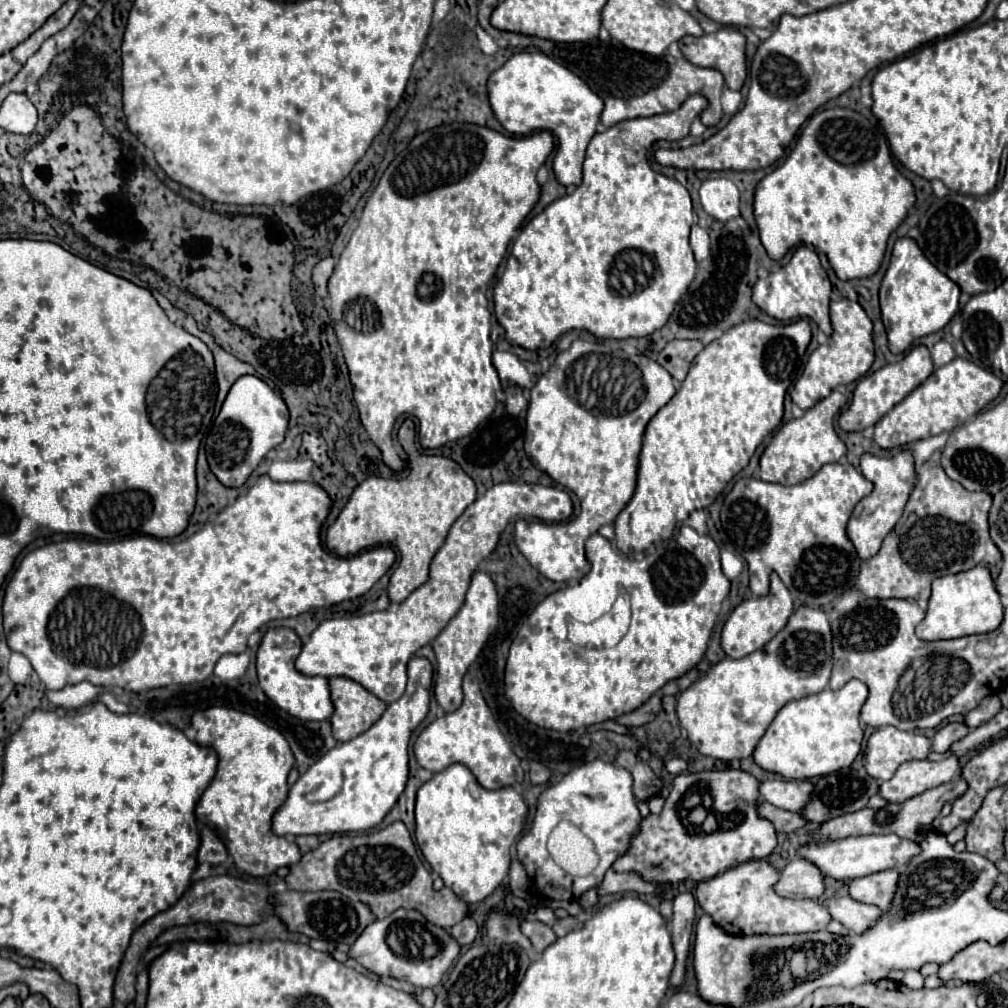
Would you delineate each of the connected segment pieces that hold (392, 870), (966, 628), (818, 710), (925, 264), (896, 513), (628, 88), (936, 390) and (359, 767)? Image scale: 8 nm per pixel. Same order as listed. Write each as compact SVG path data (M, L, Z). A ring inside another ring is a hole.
M394 821L376 833L332 835L330 839L322 841L318 849L304 853L304 857L290 867L286 883L288 889L296 891L340 891L354 901L368 903L378 919L406 907L418 909L430 923L450 929L470 913L468 905L448 887L442 891L432 889L432 877L418 857L410 833L402 821Z
M976 565L970 571L938 577L932 583L932 597L924 621L916 627L916 635L924 641L956 639L964 635L990 633L1002 623L1002 603L986 565Z
M850 679L838 691L826 687L820 693L788 701L758 741L752 753L754 761L762 769L778 773L786 779L808 779L850 767L860 753L864 733L860 727L860 709L866 697L868 687L858 679Z
M900 237L894 243L890 267L880 287L880 309L890 341L890 351L896 355L904 353L916 339L940 331L959 311L960 295L958 285L926 259L914 239Z
M908 449L892 455L892 457L876 457L872 453L864 453L860 457L860 473L874 483L874 489L870 495L858 501L854 507L850 519L848 519L848 539L854 543L854 549L860 559L870 559L878 553L884 537L892 531L896 521L900 519L904 505L912 493L916 473L914 473L914 457Z
M598 39L588 43L576 43L576 45L560 45L552 41L536 41L540 49L552 57L552 51L556 59L570 67L580 79L588 83L588 87L604 101L604 109L600 113L600 121L604 127L612 127L624 119L634 117L648 117L658 113L676 111L688 95L700 93L708 99L708 107L701 114L701 121L710 127L716 125L722 117L720 107L720 93L724 87L722 73L716 69L702 69L694 67L684 57L674 59L670 55L662 57L650 57L632 49L626 49L624 45L612 41L602 43Z
M954 357L950 363L938 367L922 385L918 385L906 399L894 405L874 427L874 441L882 449L896 449L920 439L926 435L940 435L944 431L954 431L966 423L972 415L984 409L992 399L998 397L1002 389L1002 379L992 371L964 359Z
M412 657L408 661L408 685L404 695L390 703L368 731L346 743L338 743L298 777L272 817L272 831L276 835L296 837L368 831L376 827L406 787L408 743L412 731L428 713L430 685L430 661L424 657Z

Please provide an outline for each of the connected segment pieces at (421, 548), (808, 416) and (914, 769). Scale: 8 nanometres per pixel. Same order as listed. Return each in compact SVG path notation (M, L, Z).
M406 419L398 431L398 441L408 456L408 477L366 477L352 491L336 521L326 529L326 547L340 557L356 555L358 549L374 545L392 545L398 549L400 563L393 571L387 588L392 603L402 603L414 589L428 581L428 565L444 543L448 529L476 499L476 485L460 469L460 465L448 457L430 457L420 453L414 445L414 431L412 419Z
M834 389L826 399L810 407L804 417L784 423L760 457L760 479L780 485L796 485L812 477L822 465L838 461L846 453L846 445L834 431L834 415L844 405L846 397Z
M946 757L942 761L904 761L890 781L880 785L878 795L888 803L904 803L914 795L948 783L956 777L960 763L956 757Z

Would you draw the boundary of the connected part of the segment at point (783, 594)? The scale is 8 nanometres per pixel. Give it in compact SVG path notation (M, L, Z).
M776 573L770 575L770 593L766 597L752 597L748 601L742 601L728 617L728 621L722 627L722 649L726 651L726 655L730 655L732 659L740 659L746 657L754 651L758 651L760 647L764 647L786 623L788 617L794 613L794 605L792 605L792 595L786 589L786 585L780 581L780 577Z

